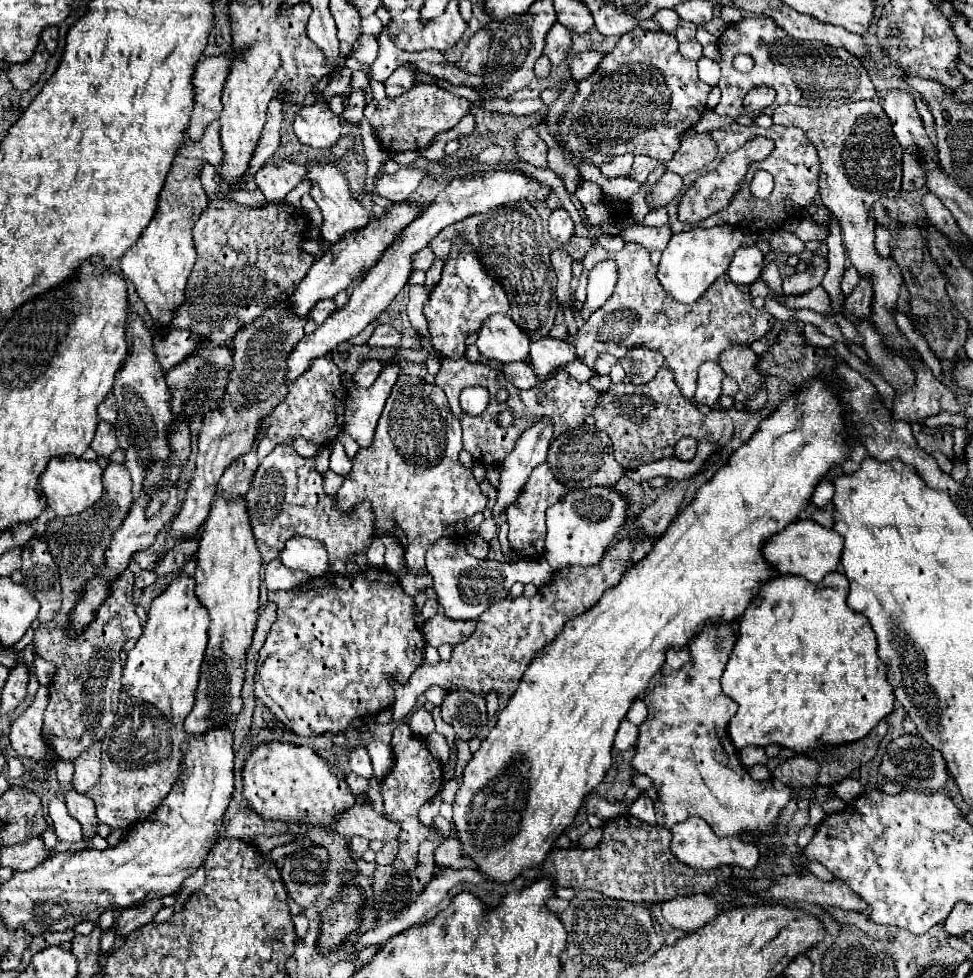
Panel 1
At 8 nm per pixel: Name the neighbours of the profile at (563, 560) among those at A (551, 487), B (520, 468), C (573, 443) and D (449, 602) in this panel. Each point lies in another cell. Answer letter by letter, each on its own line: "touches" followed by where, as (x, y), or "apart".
A: touches (545, 523)
B: apart
C: touches (590, 487)
D: touches (549, 564)

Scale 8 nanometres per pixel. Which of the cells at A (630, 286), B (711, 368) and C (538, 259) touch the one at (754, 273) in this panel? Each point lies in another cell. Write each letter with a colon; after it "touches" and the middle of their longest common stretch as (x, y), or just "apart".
A: touches (735, 282)
B: apart
C: apart

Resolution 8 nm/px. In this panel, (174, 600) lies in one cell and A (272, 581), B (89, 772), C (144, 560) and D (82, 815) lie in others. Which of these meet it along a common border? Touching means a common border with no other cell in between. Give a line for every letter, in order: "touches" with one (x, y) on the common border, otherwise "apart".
A: apart
B: touches (100, 768)
C: apart
D: touches (94, 805)

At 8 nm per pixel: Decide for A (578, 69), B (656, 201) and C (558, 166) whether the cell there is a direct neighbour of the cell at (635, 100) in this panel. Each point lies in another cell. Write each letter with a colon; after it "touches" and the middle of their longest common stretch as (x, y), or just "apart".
A: touches (592, 71)
B: touches (651, 188)
C: touches (557, 143)

